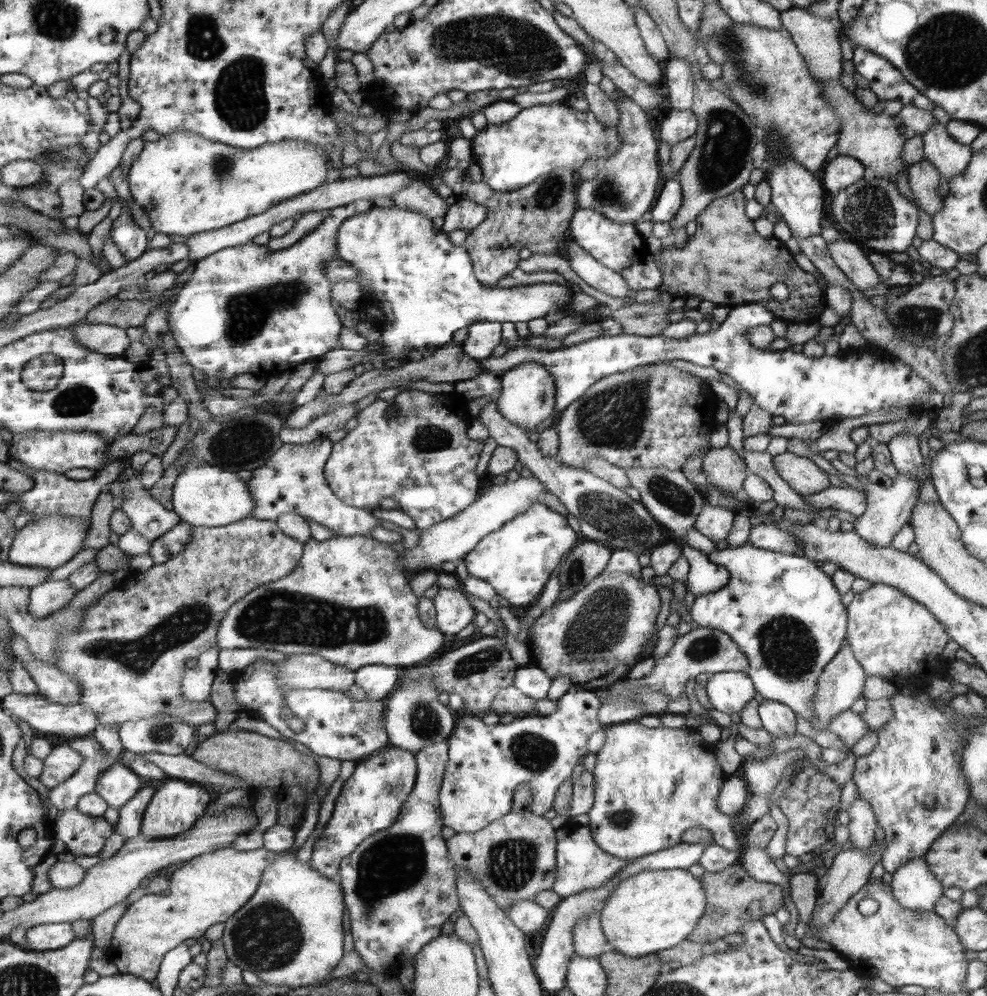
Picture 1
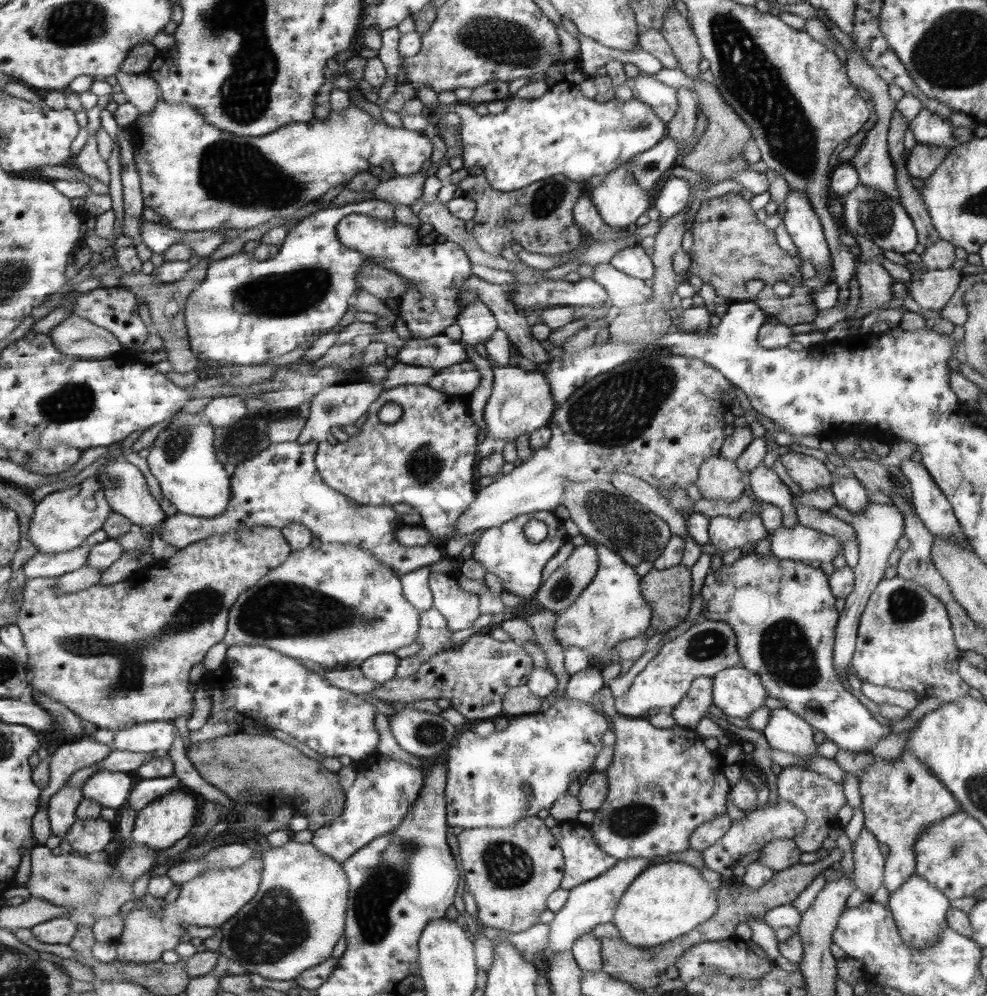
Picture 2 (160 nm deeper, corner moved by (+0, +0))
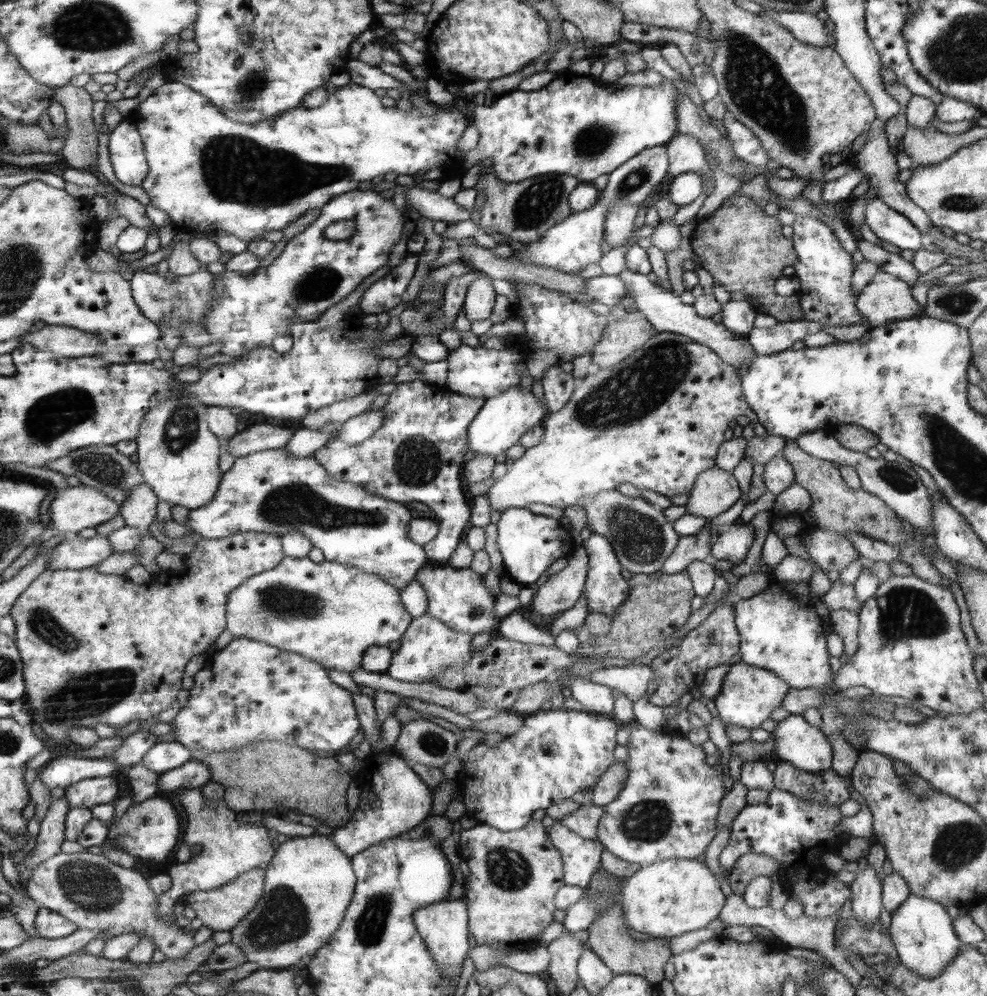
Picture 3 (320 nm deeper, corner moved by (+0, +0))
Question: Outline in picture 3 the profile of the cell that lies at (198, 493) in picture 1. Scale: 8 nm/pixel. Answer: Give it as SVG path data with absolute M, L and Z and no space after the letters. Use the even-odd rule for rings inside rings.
M188 393L158 403L141 420L140 431L135 440L137 463L143 482L157 494L159 501L185 506L191 511L208 504L213 499L221 482L222 473L218 469L218 457L222 440L209 428L206 416L206 403L201 403L192 393Z

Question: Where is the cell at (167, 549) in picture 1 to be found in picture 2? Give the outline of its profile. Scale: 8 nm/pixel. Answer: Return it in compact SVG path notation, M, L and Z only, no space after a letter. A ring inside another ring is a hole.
M315 440L308 441L306 444L300 444L298 441L280 444L270 443L256 456L236 465L232 475L232 499L230 499L229 508L225 513L210 518L177 512L167 517L163 525L157 528L158 535L168 544L181 549L215 534L226 534L241 527L266 526L281 530L287 524L296 522L306 525L306 528L313 532L313 536L316 536L321 544L355 544L358 548L363 548L374 559L394 570L398 576L418 571L426 568L426 566L433 566L435 562L443 560L446 555L436 543L424 546L404 546L398 542L394 536L396 526L398 526L398 514L394 512L393 507L388 505L361 505L344 493L327 485L316 469L317 444L318 442Z

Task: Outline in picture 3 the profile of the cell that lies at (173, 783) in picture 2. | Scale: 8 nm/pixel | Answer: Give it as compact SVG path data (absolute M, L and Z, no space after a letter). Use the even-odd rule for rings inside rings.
M190 759L174 770L163 772L159 778L157 789L159 794L168 794L177 788L203 787L210 780L209 766L199 760Z

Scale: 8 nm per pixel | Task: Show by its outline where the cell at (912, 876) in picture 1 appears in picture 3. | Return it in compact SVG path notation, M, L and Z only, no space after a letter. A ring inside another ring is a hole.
M912 893L891 913L889 935L899 962L922 978L940 976L958 956L963 945L963 942L956 936L953 920L948 915L946 907L939 902Z

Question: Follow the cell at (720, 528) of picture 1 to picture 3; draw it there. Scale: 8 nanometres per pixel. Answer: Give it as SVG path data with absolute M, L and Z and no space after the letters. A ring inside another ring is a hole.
M735 523L722 528L713 541L712 561L726 560L740 562L747 558L747 552L755 539L755 531L750 523Z

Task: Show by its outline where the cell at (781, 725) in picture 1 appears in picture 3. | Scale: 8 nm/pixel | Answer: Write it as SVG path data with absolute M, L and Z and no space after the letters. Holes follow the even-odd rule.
M803 715L788 716L772 732L778 758L800 770L819 774L832 766L833 748L821 729L810 725Z

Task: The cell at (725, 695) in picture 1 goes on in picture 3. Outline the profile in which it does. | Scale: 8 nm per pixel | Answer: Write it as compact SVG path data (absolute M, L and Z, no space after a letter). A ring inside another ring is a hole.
M740 662L731 665L731 669L724 677L720 693L714 698L714 703L724 725L758 728L762 722L771 718L774 710L782 707L782 701L790 689L791 686L770 669Z

